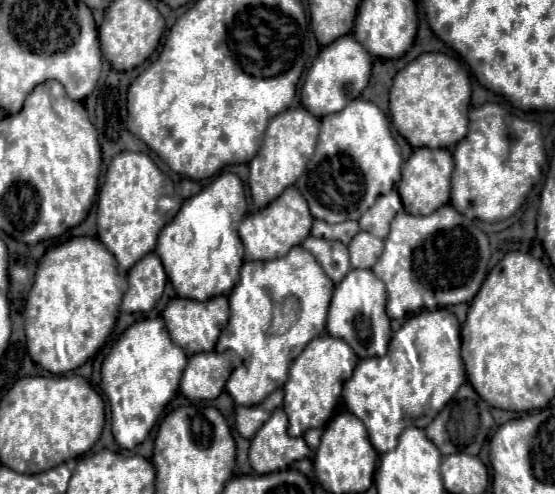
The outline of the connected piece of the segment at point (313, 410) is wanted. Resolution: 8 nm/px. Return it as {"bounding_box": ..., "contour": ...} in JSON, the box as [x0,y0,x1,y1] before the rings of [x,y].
{"bounding_box":[284,334,358,436],"contour":[[[322,334],[314,338],[302,354],[292,362],[288,382],[284,384],[284,412],[288,414],[288,434],[302,436],[310,428],[324,428],[330,420],[334,406],[342,394],[344,382],[352,376],[358,356],[344,344],[344,340]]]}

